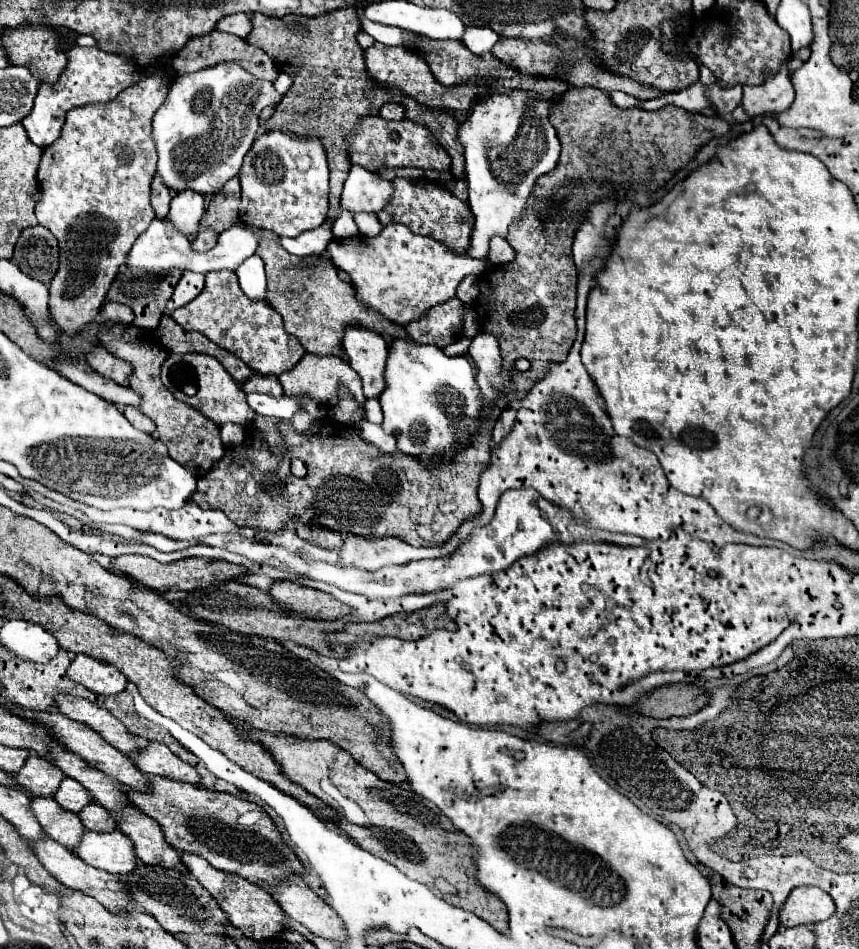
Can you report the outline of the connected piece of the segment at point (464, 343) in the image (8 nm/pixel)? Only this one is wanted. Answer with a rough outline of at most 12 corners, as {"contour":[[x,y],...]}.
{"contour":[[468,337],[454,341],[444,347],[446,355],[464,355],[468,351]]}

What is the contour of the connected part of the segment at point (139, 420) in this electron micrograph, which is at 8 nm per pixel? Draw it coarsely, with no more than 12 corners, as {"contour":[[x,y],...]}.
{"contour":[[126,405],[124,411],[134,427],[154,433],[154,421],[138,407]]}

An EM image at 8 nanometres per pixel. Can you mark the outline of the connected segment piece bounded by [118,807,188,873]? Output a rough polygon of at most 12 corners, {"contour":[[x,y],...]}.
{"contour":[[122,809],[118,827],[146,865],[188,873],[154,819]]}

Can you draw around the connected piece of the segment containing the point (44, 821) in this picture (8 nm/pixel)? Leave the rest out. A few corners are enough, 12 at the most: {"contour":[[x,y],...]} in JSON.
{"contour":[[54,799],[30,807],[48,837],[66,847],[86,831],[78,813]]}

